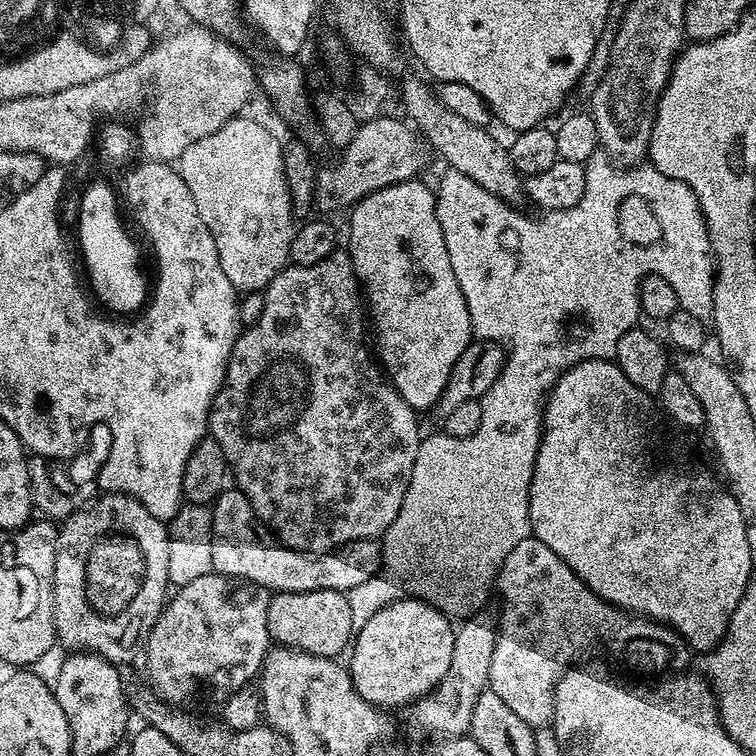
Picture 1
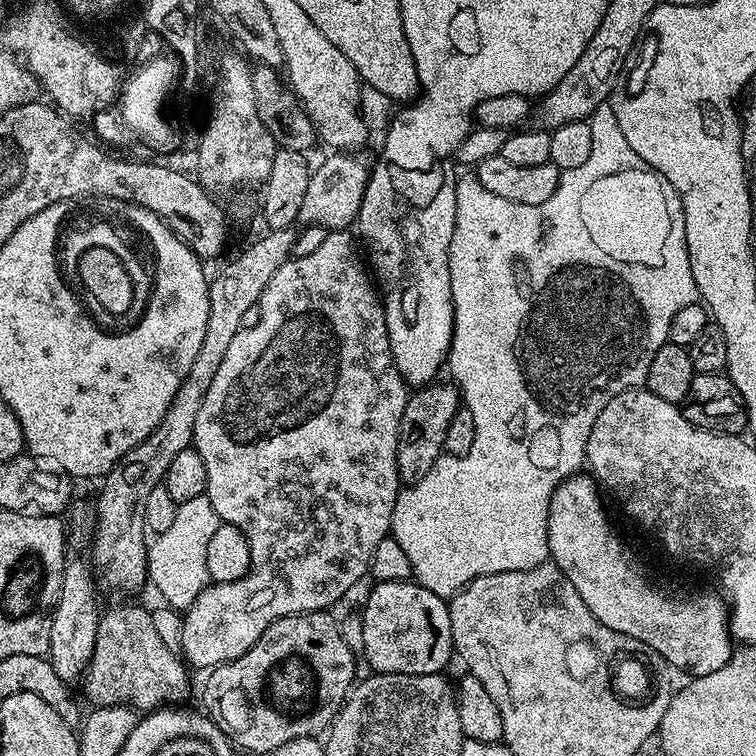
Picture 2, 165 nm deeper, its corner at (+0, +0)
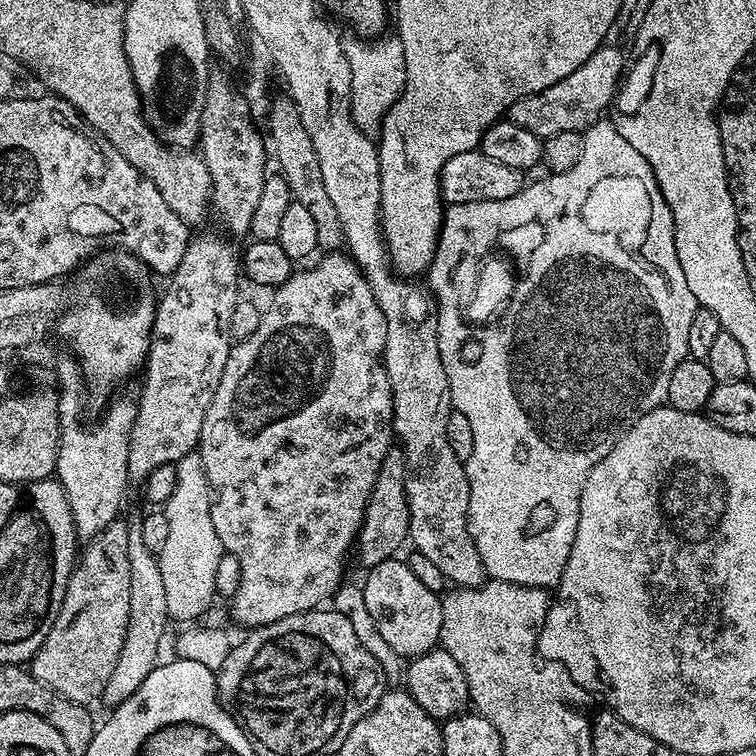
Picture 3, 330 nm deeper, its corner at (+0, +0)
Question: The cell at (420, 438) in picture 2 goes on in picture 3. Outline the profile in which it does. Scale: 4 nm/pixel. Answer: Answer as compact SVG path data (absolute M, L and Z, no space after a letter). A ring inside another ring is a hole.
M393 446L388 449L386 458L378 470L378 478L372 487L368 505L364 511L364 521L360 533L356 535L355 555L360 555L365 569L378 566L378 562L386 562L397 555L396 552L409 539L410 510L406 498L406 462L403 451Z

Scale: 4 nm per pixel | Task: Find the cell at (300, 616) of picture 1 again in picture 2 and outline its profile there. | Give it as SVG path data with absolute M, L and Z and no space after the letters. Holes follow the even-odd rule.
M327 611L303 612L300 616L278 618L244 656L219 664L205 675L208 676L204 680L207 715L213 725L220 724L219 731L226 734L237 749L270 754L294 738L319 737L340 713L357 679L356 660L339 626L328 615Z

